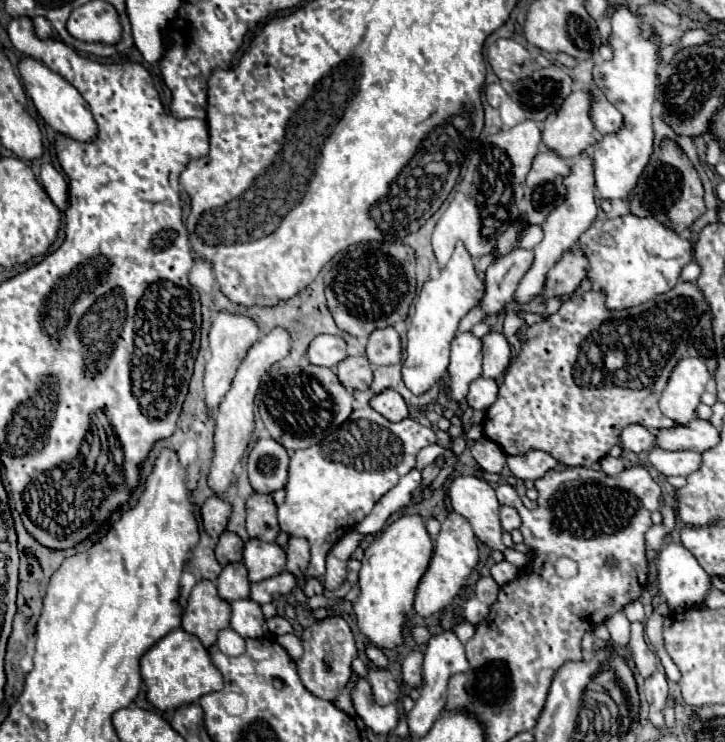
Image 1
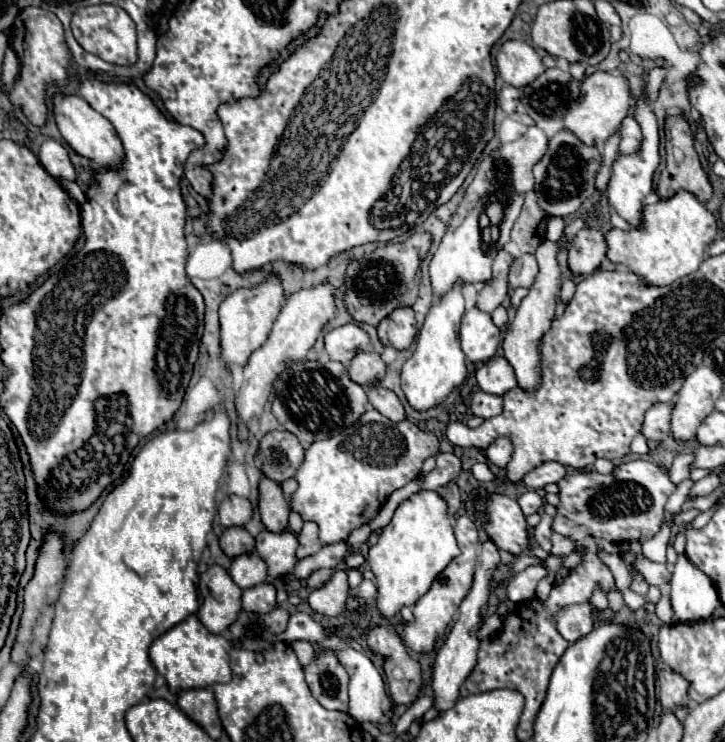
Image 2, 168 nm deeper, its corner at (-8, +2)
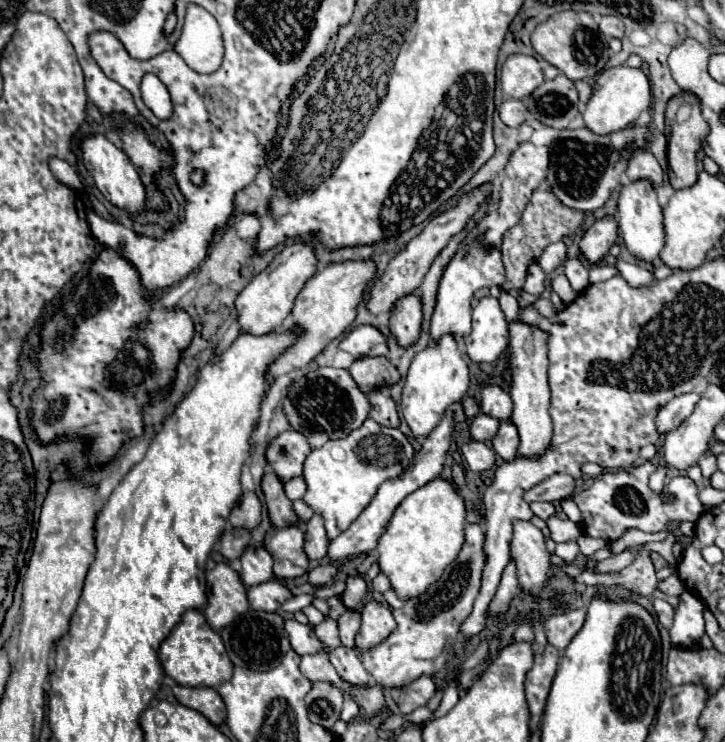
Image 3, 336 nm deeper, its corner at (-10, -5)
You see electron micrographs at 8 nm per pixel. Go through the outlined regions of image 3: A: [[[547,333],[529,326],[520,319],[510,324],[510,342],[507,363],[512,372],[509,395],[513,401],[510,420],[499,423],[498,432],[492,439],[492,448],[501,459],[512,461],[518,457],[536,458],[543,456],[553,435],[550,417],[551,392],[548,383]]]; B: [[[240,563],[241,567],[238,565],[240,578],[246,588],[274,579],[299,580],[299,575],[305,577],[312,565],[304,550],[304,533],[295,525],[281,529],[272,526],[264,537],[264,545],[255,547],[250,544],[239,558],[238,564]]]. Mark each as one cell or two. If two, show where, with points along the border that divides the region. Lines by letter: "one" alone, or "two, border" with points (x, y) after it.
A: two, border (511, 420), (519, 438), (519, 444), (515, 453), (516, 457)
B: two, border (264, 545), (272, 558), (273, 564), (271, 569), (275, 578)

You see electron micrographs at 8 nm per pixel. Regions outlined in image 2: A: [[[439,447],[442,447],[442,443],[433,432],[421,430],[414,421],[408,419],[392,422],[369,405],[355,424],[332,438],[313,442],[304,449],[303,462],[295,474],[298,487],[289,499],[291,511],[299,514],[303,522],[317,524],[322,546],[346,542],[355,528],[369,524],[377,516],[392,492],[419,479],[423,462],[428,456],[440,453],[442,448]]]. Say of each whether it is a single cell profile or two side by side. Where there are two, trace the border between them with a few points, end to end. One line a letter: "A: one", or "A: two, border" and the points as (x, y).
A: one

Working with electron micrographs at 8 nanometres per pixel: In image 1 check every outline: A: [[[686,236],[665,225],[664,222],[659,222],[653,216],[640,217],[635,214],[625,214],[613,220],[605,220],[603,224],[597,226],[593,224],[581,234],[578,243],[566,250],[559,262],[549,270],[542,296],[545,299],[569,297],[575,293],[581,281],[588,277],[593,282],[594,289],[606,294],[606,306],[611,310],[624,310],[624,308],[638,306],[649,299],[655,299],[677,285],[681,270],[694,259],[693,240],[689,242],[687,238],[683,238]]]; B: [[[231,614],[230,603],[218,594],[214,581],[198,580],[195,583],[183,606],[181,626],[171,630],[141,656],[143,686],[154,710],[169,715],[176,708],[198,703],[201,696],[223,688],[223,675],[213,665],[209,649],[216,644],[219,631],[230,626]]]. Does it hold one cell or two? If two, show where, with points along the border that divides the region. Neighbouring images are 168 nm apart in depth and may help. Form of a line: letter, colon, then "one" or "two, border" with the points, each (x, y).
A: two, border (577, 243), (587, 258), (588, 276)
B: two, border (180, 627), (193, 633), (208, 649)

